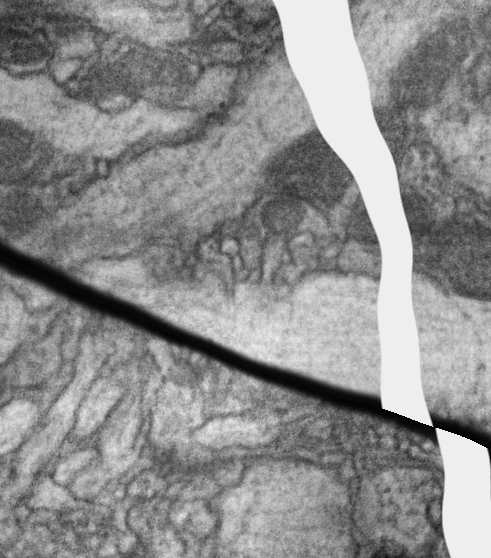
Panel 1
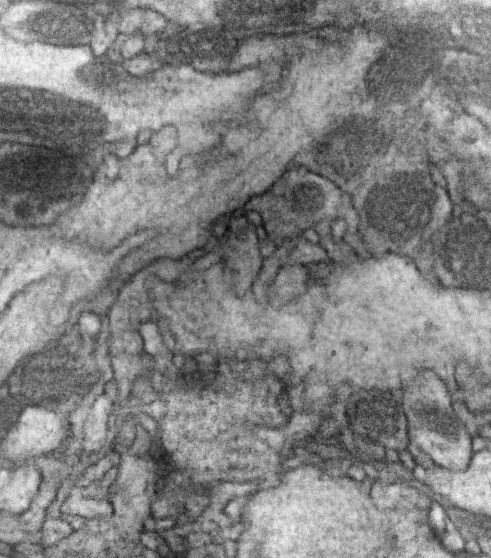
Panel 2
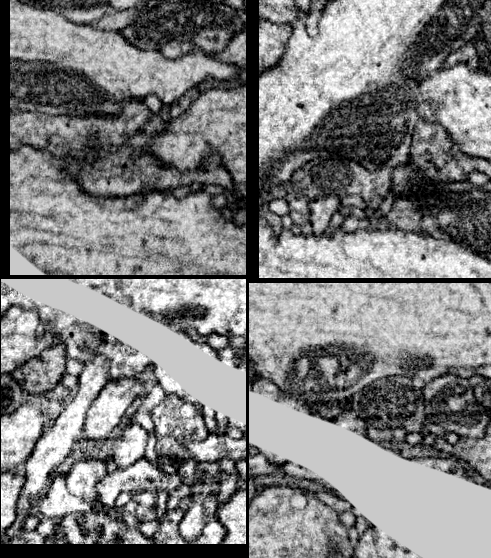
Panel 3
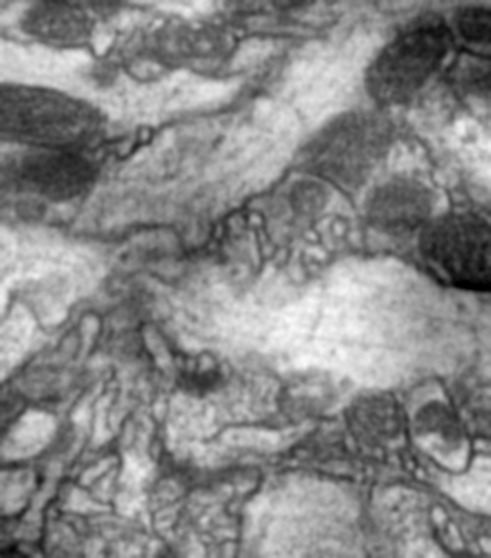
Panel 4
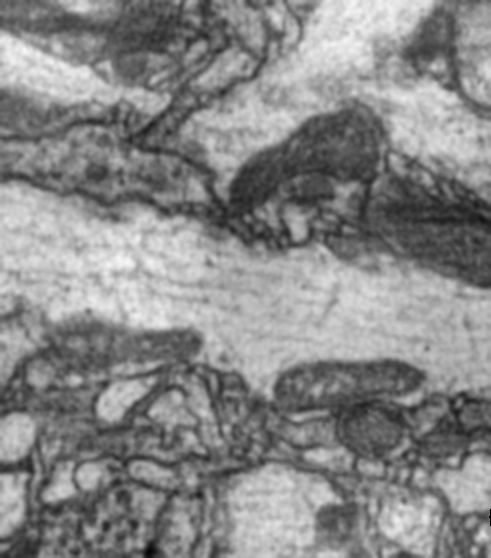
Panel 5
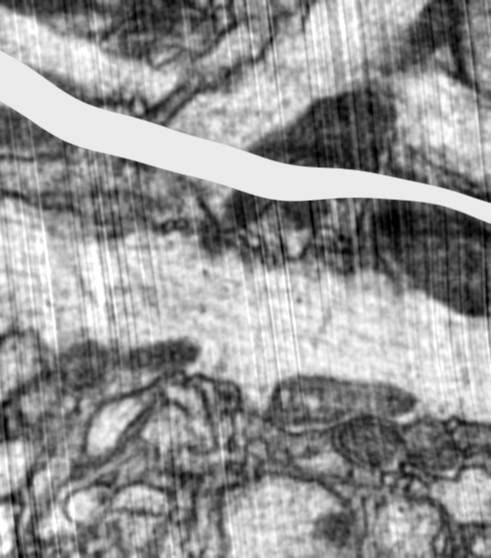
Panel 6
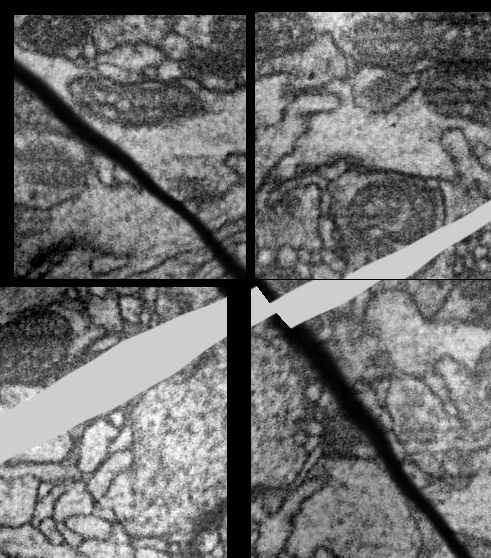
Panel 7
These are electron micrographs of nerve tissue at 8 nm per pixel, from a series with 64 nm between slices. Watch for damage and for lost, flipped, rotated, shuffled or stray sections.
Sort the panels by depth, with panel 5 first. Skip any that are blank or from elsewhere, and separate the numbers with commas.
5, 6, 3, 1, 4, 2, 7

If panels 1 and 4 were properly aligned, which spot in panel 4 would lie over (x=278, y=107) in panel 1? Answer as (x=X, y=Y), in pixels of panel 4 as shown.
(x=313, y=83)

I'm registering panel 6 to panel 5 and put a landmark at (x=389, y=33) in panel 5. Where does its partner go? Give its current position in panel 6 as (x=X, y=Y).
(x=394, y=18)

